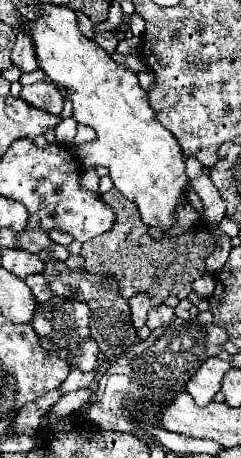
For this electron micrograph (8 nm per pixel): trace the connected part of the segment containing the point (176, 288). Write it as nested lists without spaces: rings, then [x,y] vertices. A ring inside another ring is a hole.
[[[117,189],[107,191],[105,195],[101,195],[101,199],[115,211],[115,225],[113,225],[111,231],[107,231],[107,233],[103,233],[103,235],[99,235],[99,237],[83,243],[81,255],[85,259],[87,271],[89,273],[107,273],[107,275],[117,277],[121,297],[125,297],[125,299],[131,299],[133,295],[137,295],[141,291],[147,291],[151,297],[153,295],[175,295],[179,299],[185,299],[191,293],[191,283],[197,277],[203,277],[205,275],[205,259],[215,251],[215,239],[213,239],[209,227],[199,221],[189,231],[185,231],[185,233],[181,233],[177,237],[165,237],[159,243],[159,241],[153,241],[149,237],[147,225],[141,221],[139,211],[137,211],[137,205],[133,201],[125,199]]]

